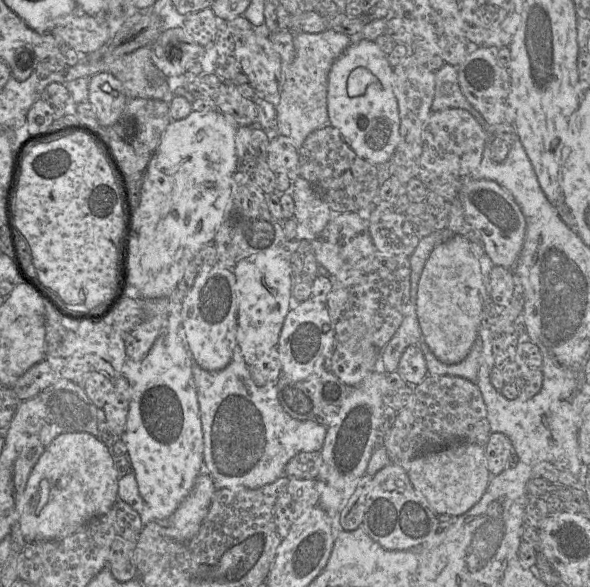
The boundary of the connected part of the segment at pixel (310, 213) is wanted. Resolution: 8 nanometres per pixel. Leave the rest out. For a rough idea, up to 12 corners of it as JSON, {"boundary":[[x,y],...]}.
{"boundary":[[299,176],[290,187],[297,223],[321,233],[333,213]]}

